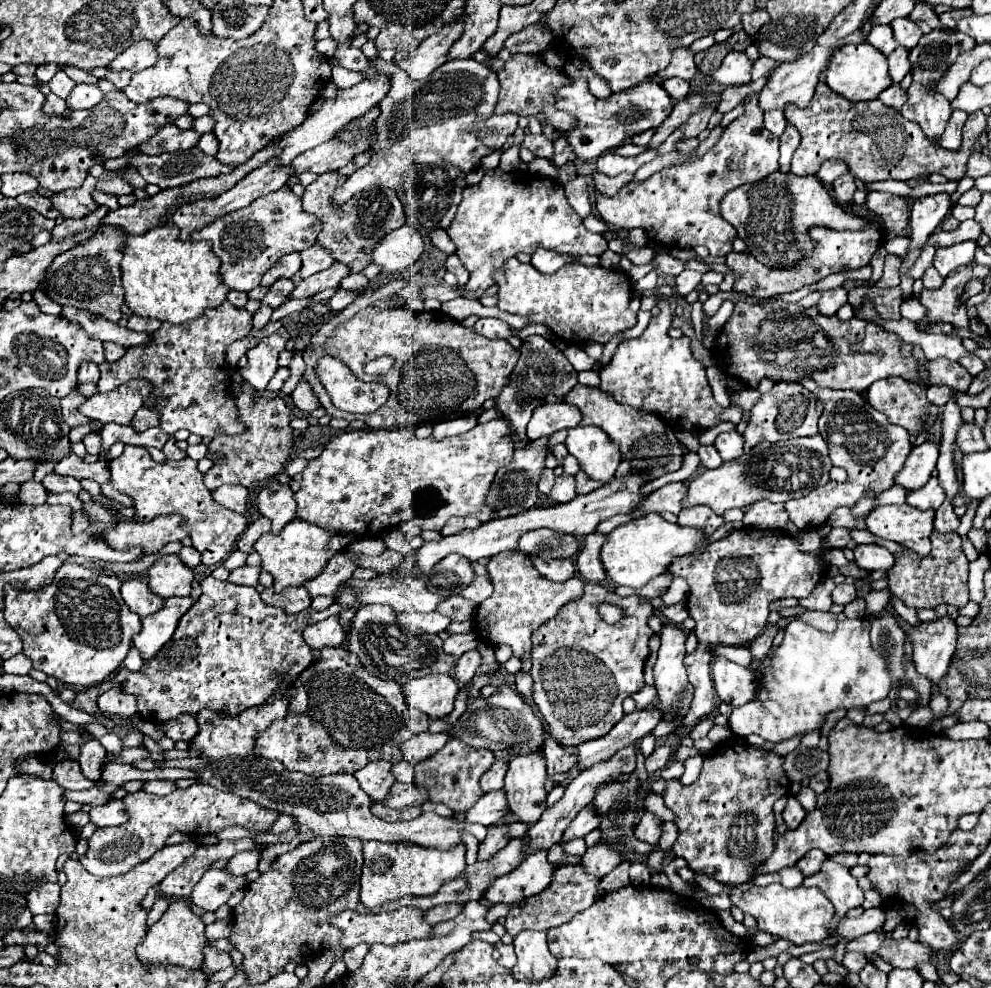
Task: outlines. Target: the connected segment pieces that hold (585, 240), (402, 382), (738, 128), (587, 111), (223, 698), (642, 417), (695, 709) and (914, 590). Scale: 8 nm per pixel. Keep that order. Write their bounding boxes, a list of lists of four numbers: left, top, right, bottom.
[[447,168,607,298],[303,306,519,430],[595,94,779,256],[555,78,673,162],[73,576,341,722],[565,384,683,480],[671,528,823,728],[887,530,969,608]]

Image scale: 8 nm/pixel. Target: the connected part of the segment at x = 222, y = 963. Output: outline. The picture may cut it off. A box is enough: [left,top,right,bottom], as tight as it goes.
[203,948,233,972]

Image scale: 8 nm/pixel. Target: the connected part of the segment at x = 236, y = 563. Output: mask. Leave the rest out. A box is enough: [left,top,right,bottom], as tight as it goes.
[221,550,247,570]

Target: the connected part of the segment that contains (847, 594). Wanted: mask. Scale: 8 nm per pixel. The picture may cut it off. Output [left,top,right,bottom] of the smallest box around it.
[833,584,857,604]

